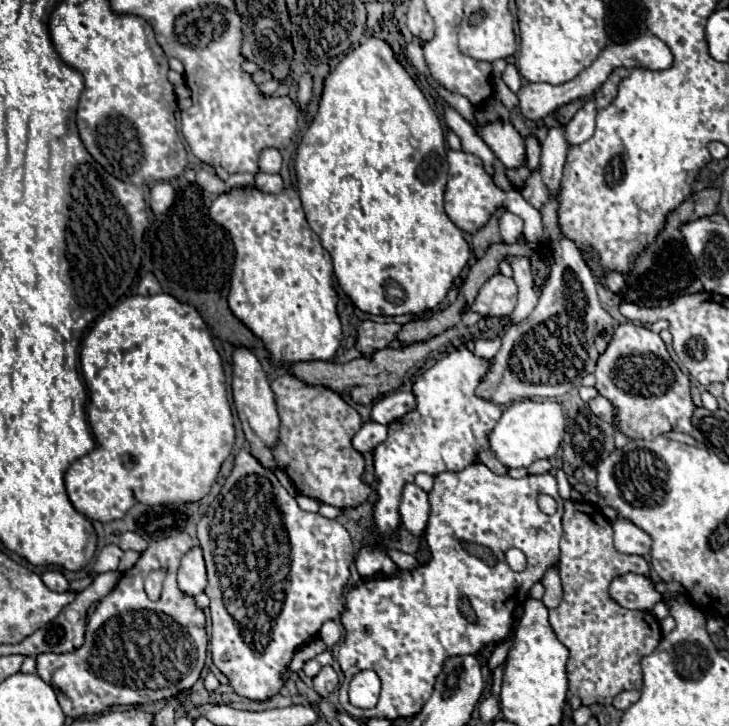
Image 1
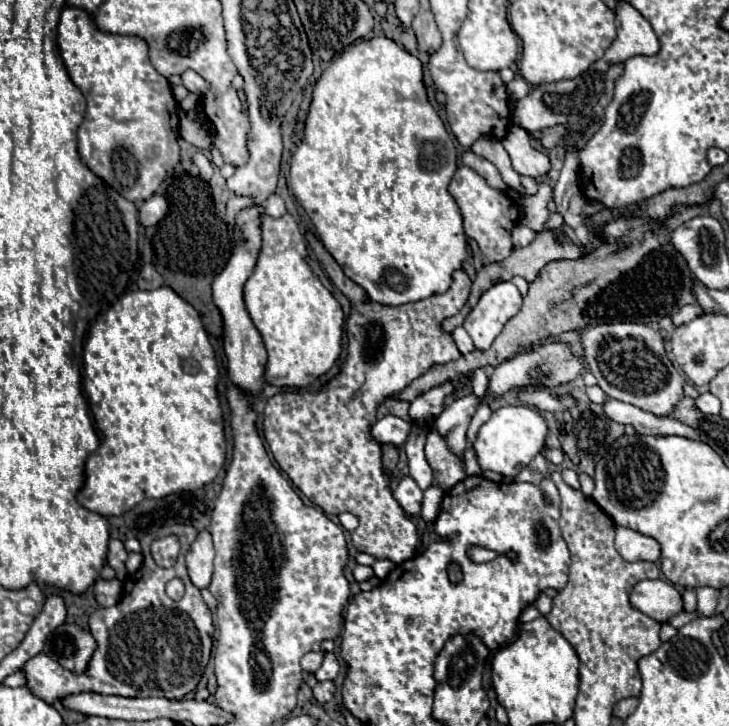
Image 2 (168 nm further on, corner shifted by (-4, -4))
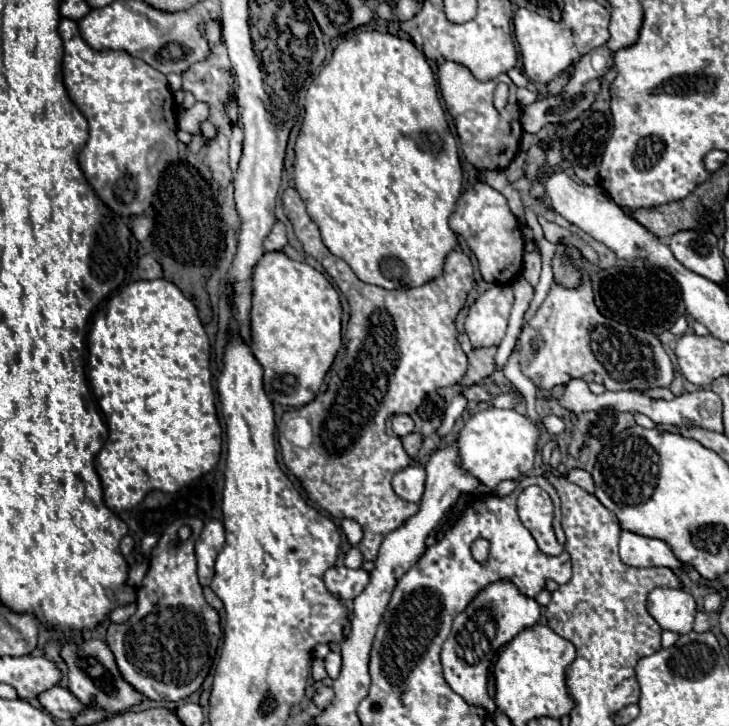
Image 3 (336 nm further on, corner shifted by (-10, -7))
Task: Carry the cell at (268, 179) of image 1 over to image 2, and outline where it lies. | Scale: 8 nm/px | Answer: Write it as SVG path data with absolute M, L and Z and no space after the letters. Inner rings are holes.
M278 194L268 196L268 198L262 202L262 206L264 206L264 212L266 212L268 216L272 216L272 218L280 218L282 214L286 214L284 200L282 200Z

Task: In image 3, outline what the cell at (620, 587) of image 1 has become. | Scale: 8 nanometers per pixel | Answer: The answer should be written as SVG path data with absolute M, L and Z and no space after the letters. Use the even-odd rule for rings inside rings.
M658 587L648 595L648 613L660 623L662 629L686 635L694 627L696 601L684 589Z

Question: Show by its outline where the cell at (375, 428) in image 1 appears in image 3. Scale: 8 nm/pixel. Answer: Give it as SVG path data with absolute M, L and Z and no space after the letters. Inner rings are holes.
M394 415L392 417L392 429L396 435L404 437L414 431L414 419L410 415Z

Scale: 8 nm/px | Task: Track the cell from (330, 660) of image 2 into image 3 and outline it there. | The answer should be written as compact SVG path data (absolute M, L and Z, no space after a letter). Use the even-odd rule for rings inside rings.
M330 651L330 653L326 655L324 663L326 663L326 671L328 671L328 675L330 675L332 679L336 679L336 677L338 677L338 673L340 673L340 665L342 665L340 655L338 655L338 653L334 653L334 651Z

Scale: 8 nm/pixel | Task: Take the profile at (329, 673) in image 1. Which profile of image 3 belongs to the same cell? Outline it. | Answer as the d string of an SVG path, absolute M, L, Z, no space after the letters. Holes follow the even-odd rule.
M322 685L320 689L316 689L316 693L314 693L314 703L316 703L316 707L318 709L326 709L328 705L330 705L330 701L334 699L334 691L330 689L330 687L326 687L326 685Z

